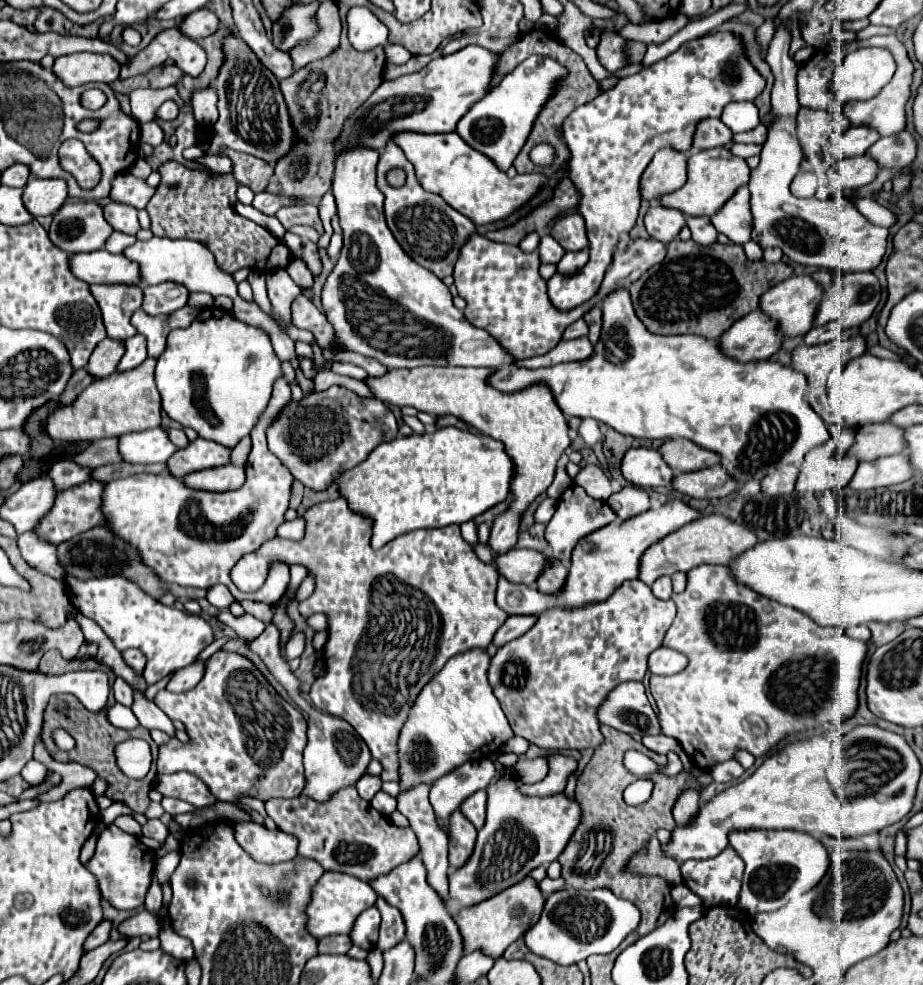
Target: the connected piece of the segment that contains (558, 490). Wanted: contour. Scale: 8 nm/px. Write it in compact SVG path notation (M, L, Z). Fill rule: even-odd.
M560 462L558 468L556 468L556 476L554 476L554 482L550 484L550 488L546 490L546 494L550 498L560 498L560 494L572 484L572 478L566 474L566 464Z

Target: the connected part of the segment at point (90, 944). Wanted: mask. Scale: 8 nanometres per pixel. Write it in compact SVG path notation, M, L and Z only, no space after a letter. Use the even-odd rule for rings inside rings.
M110 920L101 922L86 939L84 951L88 952L107 942L111 928L112 923Z

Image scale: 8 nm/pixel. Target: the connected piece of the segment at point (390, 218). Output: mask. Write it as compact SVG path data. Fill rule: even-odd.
M388 142L388 148L384 148L384 152L380 154L380 160L378 160L378 190L386 196L386 200L384 200L386 224L392 230L398 244L402 246L402 250L414 262L428 268L438 278L450 276L454 272L454 264L458 260L460 248L468 242L470 236L478 234L474 222L468 220L466 216L462 216L450 204L446 204L446 200L442 200L442 196L424 190L420 186L420 182L416 180L416 172L414 172L412 162L404 156L402 148L396 146L394 142ZM390 168L404 168L406 170L408 180L402 188L392 188L386 182L386 172ZM418 204L420 204L420 208L412 208L412 206L418 206Z

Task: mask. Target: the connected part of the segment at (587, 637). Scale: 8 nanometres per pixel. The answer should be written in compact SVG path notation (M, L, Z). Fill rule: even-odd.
M626 580L604 602L590 604L580 610L553 608L538 616L536 624L520 638L504 644L490 662L488 680L502 704L502 710L516 736L526 738L530 744L546 752L556 750L586 750L602 744L600 724L596 720L596 708L604 702L604 696L620 682L642 680L648 670L648 656L660 648L666 630L676 616L672 600L660 600L652 594L650 586L642 580Z

